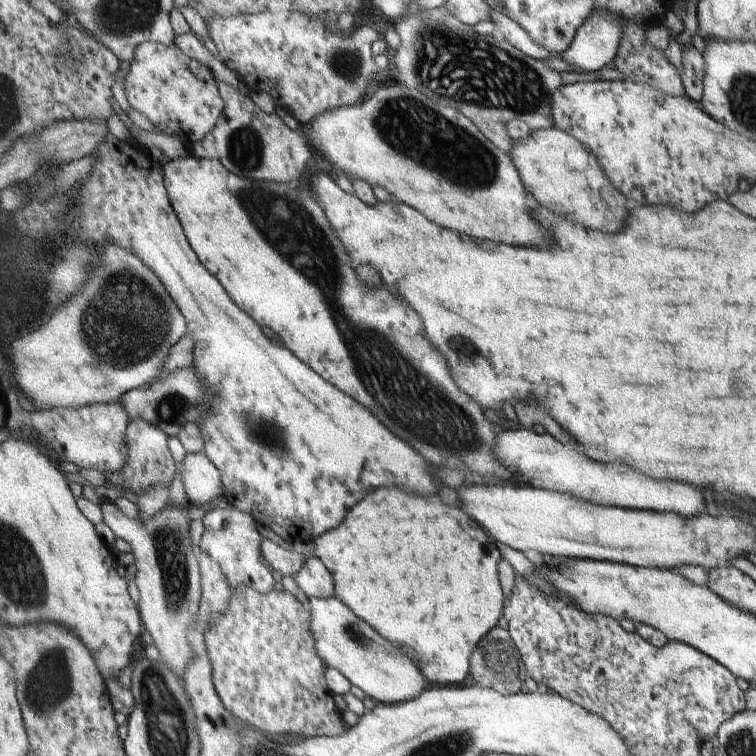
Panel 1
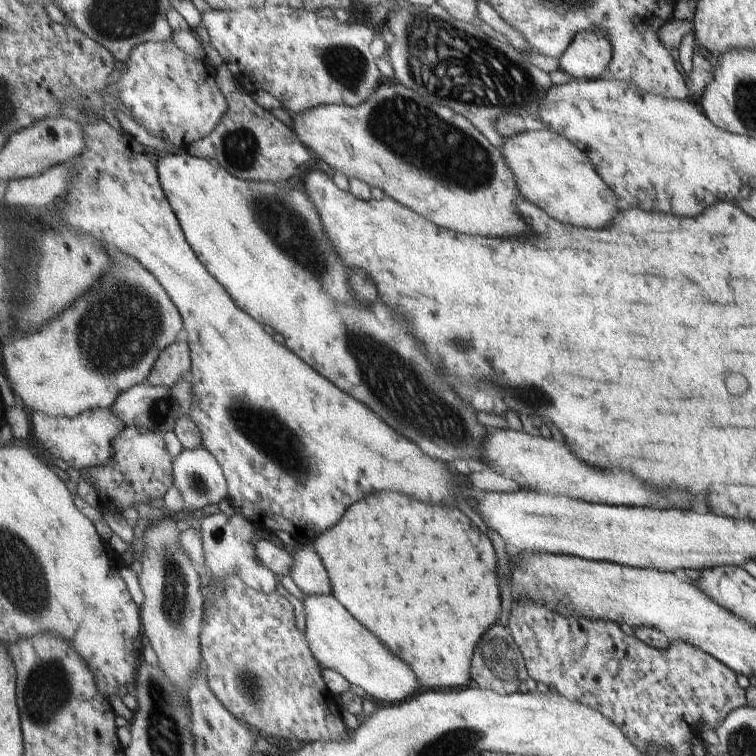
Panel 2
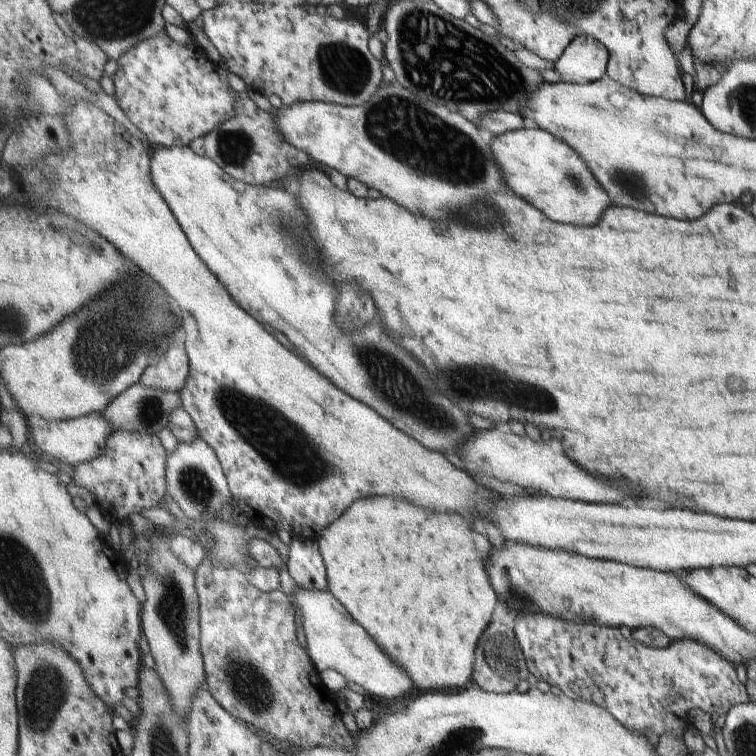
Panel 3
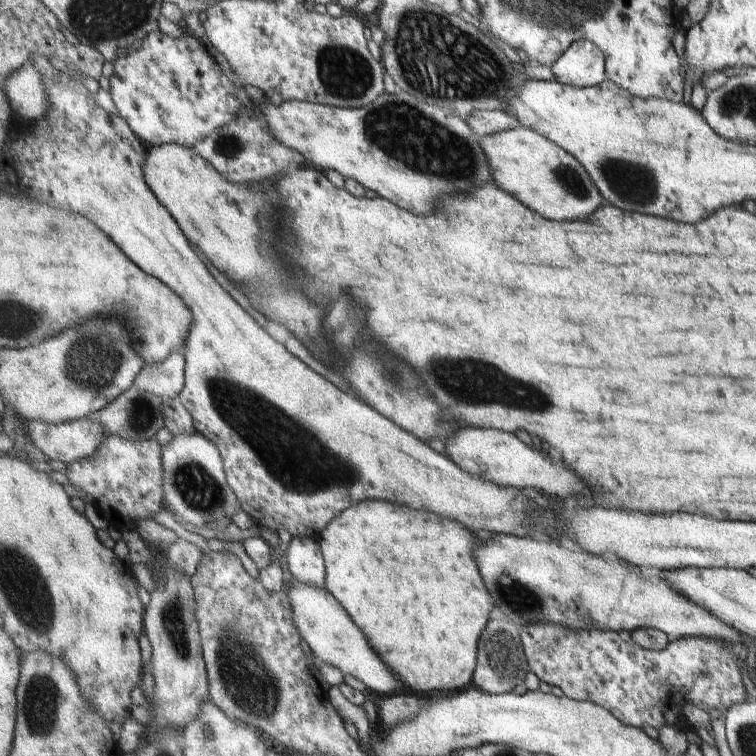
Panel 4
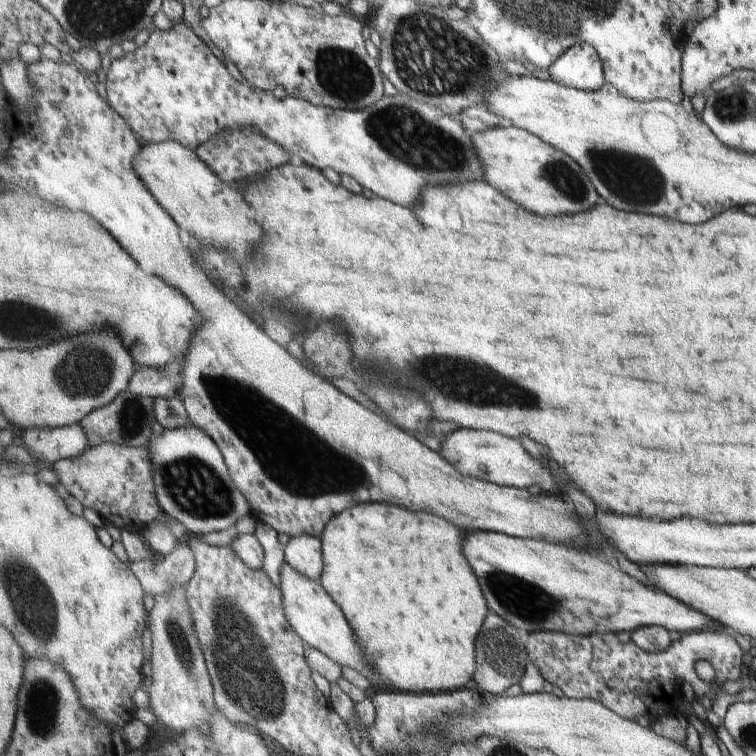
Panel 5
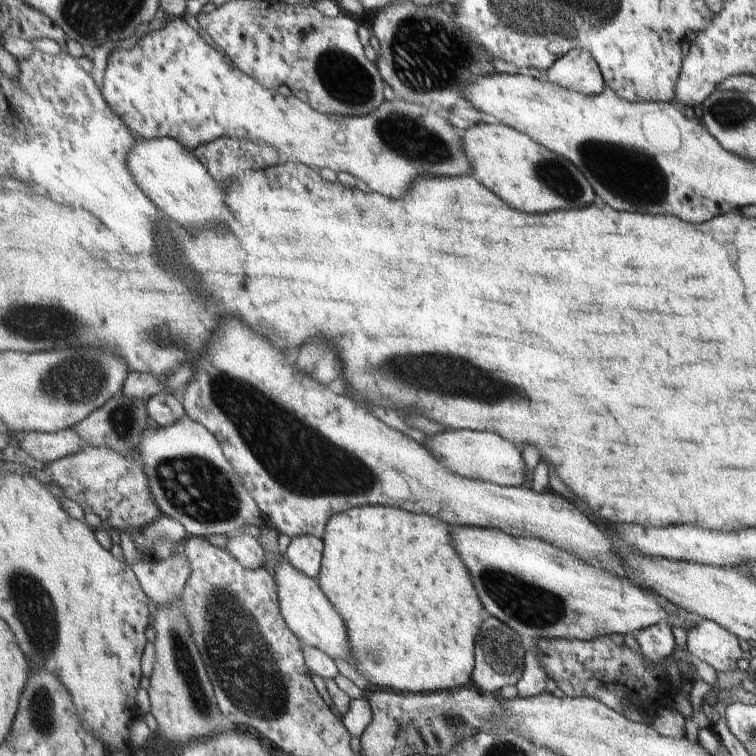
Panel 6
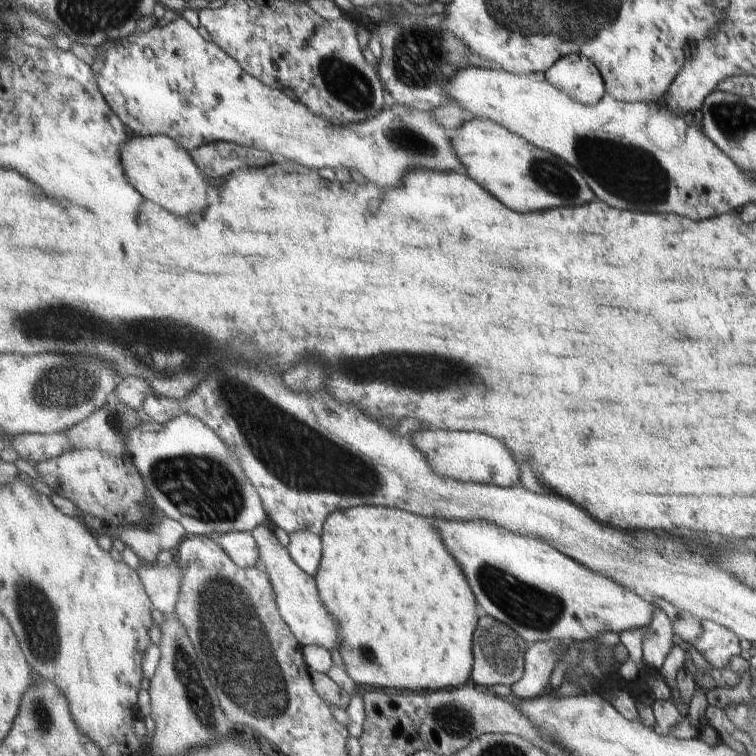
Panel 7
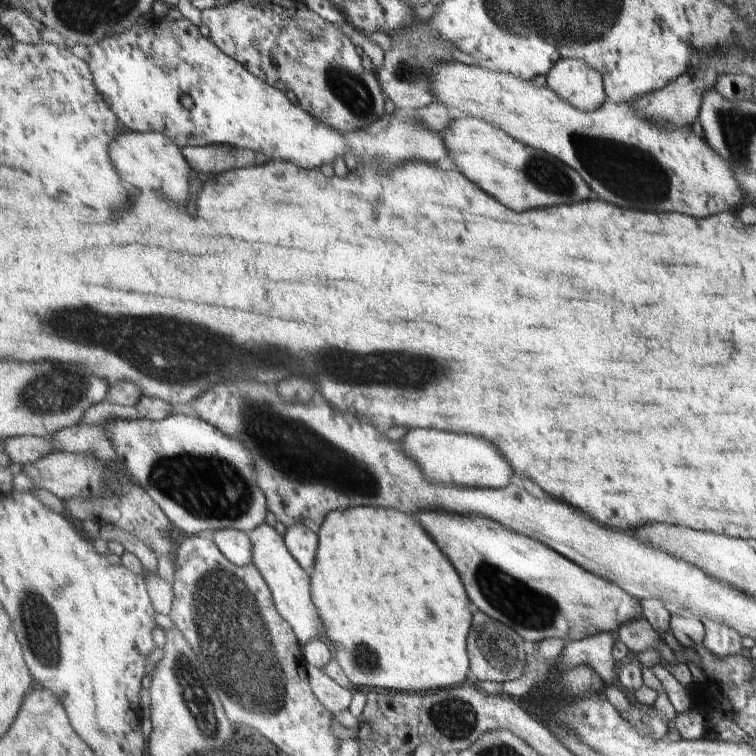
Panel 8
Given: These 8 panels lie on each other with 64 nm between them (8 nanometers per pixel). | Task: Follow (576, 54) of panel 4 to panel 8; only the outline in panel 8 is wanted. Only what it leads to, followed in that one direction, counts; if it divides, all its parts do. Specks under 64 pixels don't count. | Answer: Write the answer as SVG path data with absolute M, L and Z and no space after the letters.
M561 59L547 74L549 88L583 112L593 112L607 102L602 74L577 59Z

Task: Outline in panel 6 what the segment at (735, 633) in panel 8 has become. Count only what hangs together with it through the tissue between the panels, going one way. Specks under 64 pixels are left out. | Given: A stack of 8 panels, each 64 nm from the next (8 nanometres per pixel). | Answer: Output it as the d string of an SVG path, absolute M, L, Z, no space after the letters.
M700 619L699 623L687 631L687 650L676 648L672 658L676 661L680 674L691 679L693 658L699 658L711 665L716 672L735 672L739 660L746 654L739 646L739 637L718 622Z

